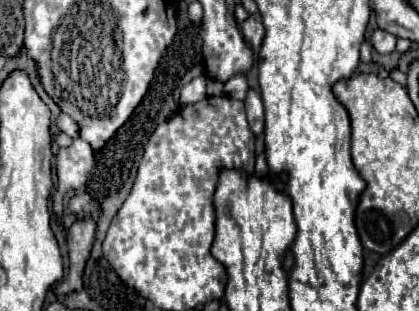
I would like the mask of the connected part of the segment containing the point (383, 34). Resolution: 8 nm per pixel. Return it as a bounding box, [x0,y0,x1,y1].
[372,29,396,53]

